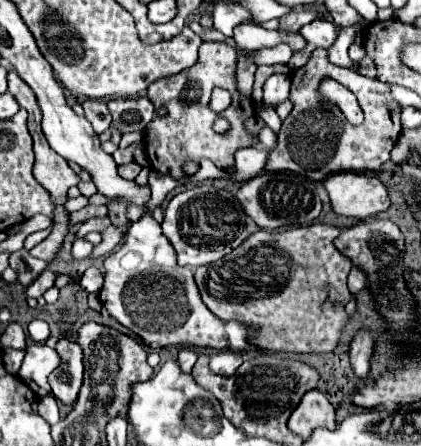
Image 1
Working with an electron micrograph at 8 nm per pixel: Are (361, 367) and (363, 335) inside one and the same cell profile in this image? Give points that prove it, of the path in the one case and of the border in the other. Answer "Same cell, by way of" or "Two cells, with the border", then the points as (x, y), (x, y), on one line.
Same cell, by way of (362, 351)

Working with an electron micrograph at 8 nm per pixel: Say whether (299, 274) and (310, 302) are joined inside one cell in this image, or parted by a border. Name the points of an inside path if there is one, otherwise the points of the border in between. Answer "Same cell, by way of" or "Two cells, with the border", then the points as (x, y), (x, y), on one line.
Same cell, by way of (296, 288)

